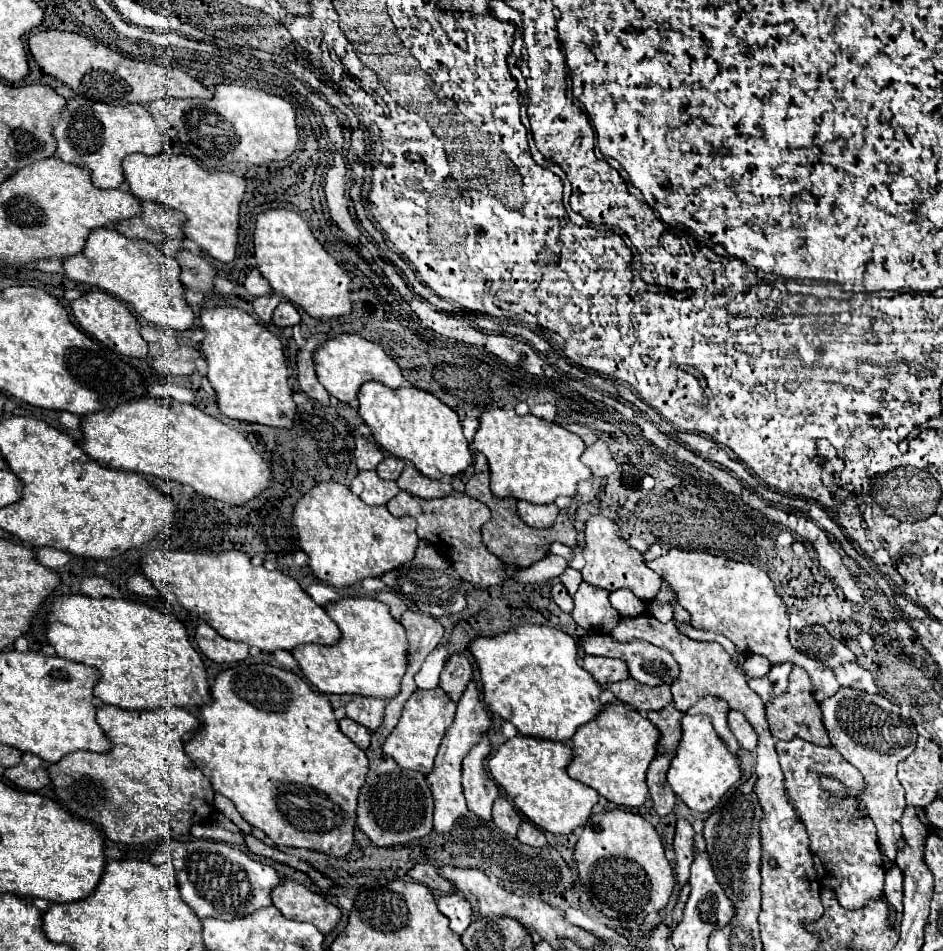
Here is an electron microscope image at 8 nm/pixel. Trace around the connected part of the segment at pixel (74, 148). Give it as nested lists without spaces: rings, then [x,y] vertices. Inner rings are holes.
[[[84,97],[68,101],[66,111],[60,115],[54,127],[54,139],[58,141],[60,159],[90,169],[92,183],[98,189],[116,189],[124,183],[122,159],[130,153],[160,155],[166,151],[166,135],[158,131],[154,117],[142,105],[114,107],[106,103],[94,103]]]

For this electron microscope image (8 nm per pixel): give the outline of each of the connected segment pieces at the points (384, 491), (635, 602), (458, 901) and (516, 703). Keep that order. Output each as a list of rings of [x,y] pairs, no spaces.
[[[360,471],[358,479],[364,485],[364,491],[360,495],[360,499],[366,505],[386,505],[392,497],[396,497],[396,493],[400,493],[400,487],[396,481],[384,481],[376,475],[376,471]]]
[[[621,588],[610,593],[610,603],[624,618],[634,618],[646,613],[644,601],[640,601],[629,589]]]
[[[456,893],[440,895],[438,909],[442,915],[446,915],[450,919],[450,929],[458,935],[462,935],[472,921],[472,905]]]
[[[520,625],[498,637],[478,637],[470,651],[480,667],[484,703],[504,721],[510,721],[520,735],[548,741],[570,741],[578,727],[602,713],[602,687],[578,665],[576,643],[570,635],[540,627]]]

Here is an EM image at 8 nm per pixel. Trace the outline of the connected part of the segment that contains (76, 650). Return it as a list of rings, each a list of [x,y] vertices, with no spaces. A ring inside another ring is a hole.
[[[62,595],[48,615],[46,635],[62,659],[96,667],[102,675],[94,697],[128,711],[156,707],[202,707],[212,701],[206,667],[174,615],[126,599]]]

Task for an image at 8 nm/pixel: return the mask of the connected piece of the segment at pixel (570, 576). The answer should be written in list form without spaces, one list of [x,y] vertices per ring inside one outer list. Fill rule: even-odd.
[[[568,567],[568,569],[560,575],[560,583],[564,583],[564,587],[568,589],[570,595],[574,595],[574,593],[578,591],[580,583],[582,583],[582,573],[576,571],[576,569],[572,569],[572,567]]]

